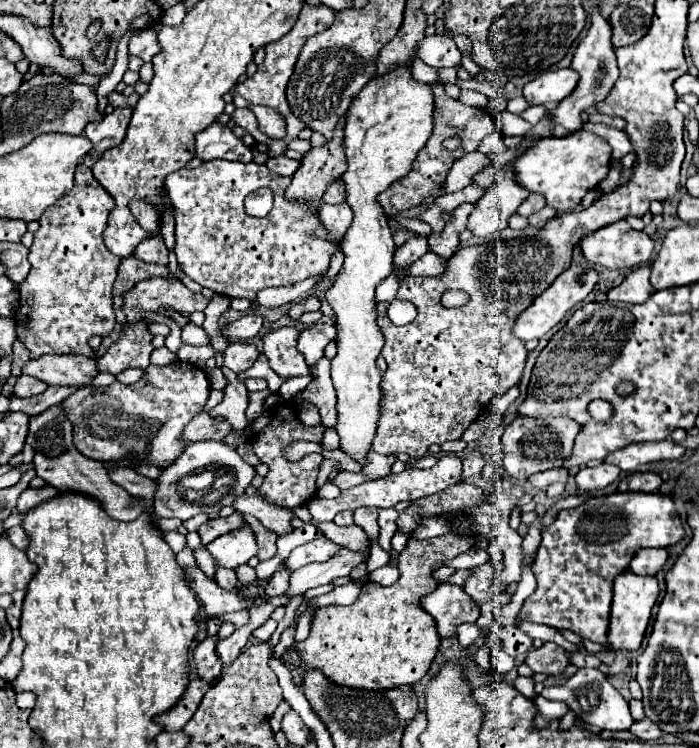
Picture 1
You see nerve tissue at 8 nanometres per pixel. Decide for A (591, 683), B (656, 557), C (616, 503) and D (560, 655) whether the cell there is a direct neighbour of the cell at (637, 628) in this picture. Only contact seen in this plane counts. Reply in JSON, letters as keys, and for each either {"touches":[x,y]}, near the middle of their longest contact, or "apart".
{"A":"apart","B":{"touches":[640,574]},"C":{"touches":[611,605]},"D":"apart"}

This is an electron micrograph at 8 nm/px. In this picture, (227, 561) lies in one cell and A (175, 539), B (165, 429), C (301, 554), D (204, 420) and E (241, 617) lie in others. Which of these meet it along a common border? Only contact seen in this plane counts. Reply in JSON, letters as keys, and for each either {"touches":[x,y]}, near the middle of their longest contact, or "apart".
{"A":"apart","B":"apart","C":"apart","D":"apart","E":"apart"}

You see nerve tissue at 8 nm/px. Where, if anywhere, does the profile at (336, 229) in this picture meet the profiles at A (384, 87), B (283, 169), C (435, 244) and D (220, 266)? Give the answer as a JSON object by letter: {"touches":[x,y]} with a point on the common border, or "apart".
{"A":{"touches":[351,221]},"B":"apart","C":"apart","D":{"touches":[324,229]}}

